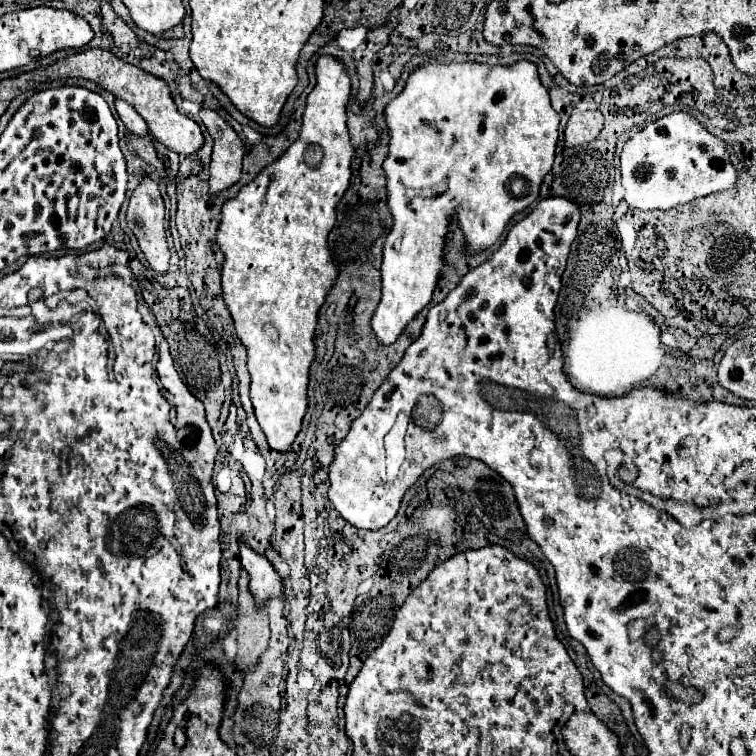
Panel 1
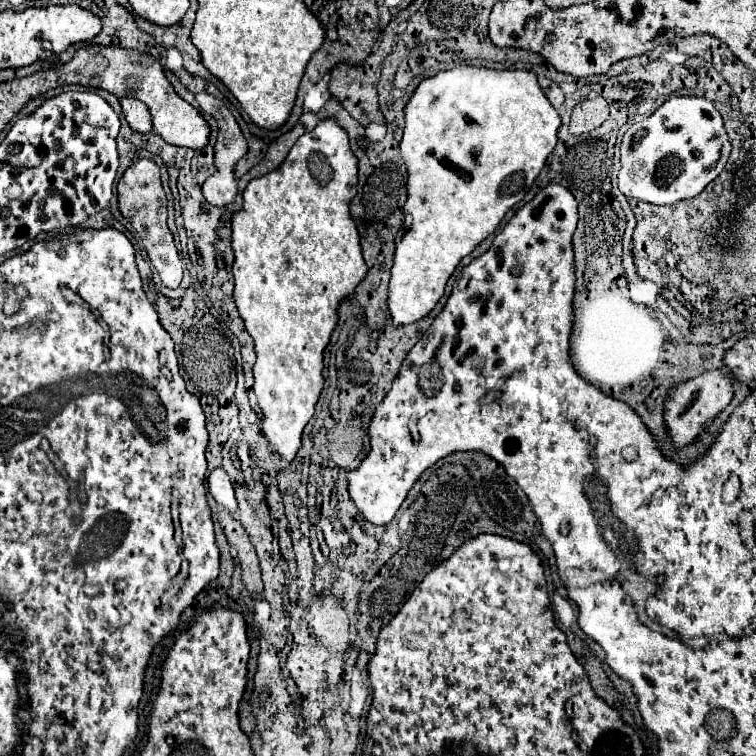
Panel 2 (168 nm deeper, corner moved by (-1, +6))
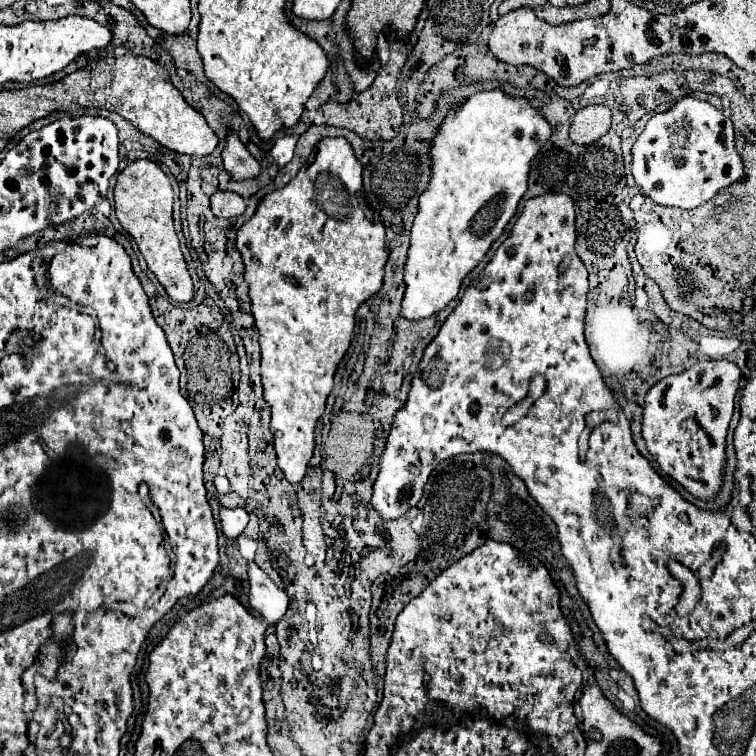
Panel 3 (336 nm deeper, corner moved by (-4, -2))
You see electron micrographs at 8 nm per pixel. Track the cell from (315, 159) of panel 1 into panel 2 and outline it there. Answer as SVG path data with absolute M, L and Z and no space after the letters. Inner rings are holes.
M323 120L321 124L317 124L317 128L305 136L301 136L297 140L297 144L291 148L289 156L285 158L285 164L281 164L281 168L277 172L271 172L271 174L265 174L261 178L255 178L249 182L249 186L245 188L243 192L243 210L239 210L231 224L233 224L233 238L231 238L231 244L233 244L233 252L235 252L235 264L233 264L233 276L235 276L235 304L239 308L239 314L241 318L245 320L245 328L247 332L253 336L255 340L255 352L257 352L257 362L253 366L253 374L255 374L255 394L257 394L257 402L263 410L263 434L265 438L273 444L275 452L279 452L287 462L293 462L297 450L301 448L301 434L303 434L303 428L305 424L311 420L313 412L315 412L315 404L319 400L319 394L321 394L321 388L323 388L323 354L325 354L325 348L331 340L331 332L335 330L337 326L337 308L341 304L341 300L345 300L347 296L353 294L353 290L357 288L357 284L365 278L367 274L367 264L363 260L363 254L361 254L361 244L359 244L359 230L351 218L351 212L349 212L349 204L351 200L355 198L357 194L357 158L353 156L351 152L351 146L349 146L349 136L343 128L339 128L335 124L335 120Z

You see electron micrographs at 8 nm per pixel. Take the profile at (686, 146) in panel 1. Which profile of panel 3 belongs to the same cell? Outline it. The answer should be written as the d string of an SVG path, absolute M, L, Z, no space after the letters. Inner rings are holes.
M682 98L670 110L652 116L644 132L632 144L632 176L640 192L660 206L696 208L708 202L718 190L742 178L742 160L734 148L732 120L704 100Z

